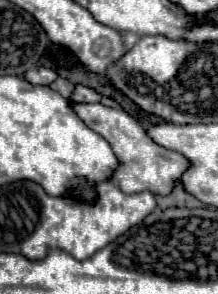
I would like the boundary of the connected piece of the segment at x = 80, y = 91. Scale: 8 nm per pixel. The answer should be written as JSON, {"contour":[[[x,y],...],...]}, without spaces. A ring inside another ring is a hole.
{"contour":[[[76,86],[76,90],[74,90],[70,100],[72,102],[100,102],[102,96],[96,90],[88,88],[88,86]]]}

